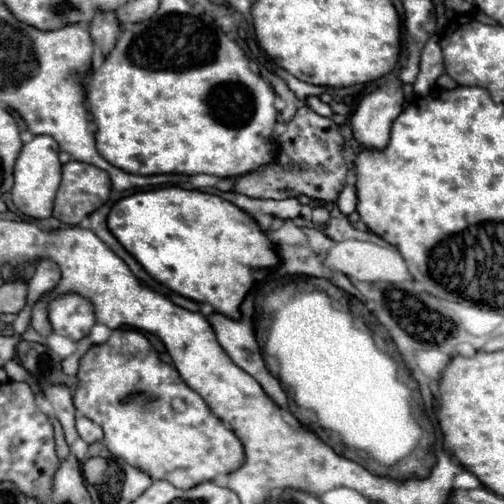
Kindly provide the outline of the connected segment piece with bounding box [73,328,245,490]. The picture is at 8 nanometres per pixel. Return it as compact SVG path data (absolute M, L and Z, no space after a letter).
M119 328L113 330L105 344L91 346L79 366L79 388L73 396L75 408L99 424L105 432L105 444L113 456L123 458L133 468L151 476L151 480L167 480L175 488L195 488L203 482L211 482L217 474L231 474L245 462L243 444L205 404L205 400L193 392L181 380L179 372L159 360L151 342L137 330Z

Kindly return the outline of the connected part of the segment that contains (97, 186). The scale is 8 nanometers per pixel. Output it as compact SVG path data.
M71 160L63 166L63 180L61 180L59 192L55 196L53 218L57 218L59 222L63 222L67 226L77 226L77 224L81 224L81 220L89 218L91 212L101 208L107 202L109 194L111 194L111 178L105 170L95 168L93 164Z

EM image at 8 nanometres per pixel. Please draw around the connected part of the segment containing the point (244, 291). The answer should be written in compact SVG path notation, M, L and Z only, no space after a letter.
M167 186L157 190L135 192L127 198L121 198L107 216L107 226L115 232L115 238L139 260L147 274L157 282L165 284L169 290L191 298L195 302L211 304L219 314L233 320L241 318L239 306L253 288L257 280L263 280L269 270L279 266L279 256L275 244L261 230L253 216L235 204L199 190L183 190L179 186Z

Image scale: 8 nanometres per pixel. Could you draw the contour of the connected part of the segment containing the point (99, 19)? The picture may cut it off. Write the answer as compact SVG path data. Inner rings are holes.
M97 12L93 22L89 24L91 40L97 44L103 56L109 56L111 48L115 48L115 40L119 34L119 22L115 20L113 12Z

